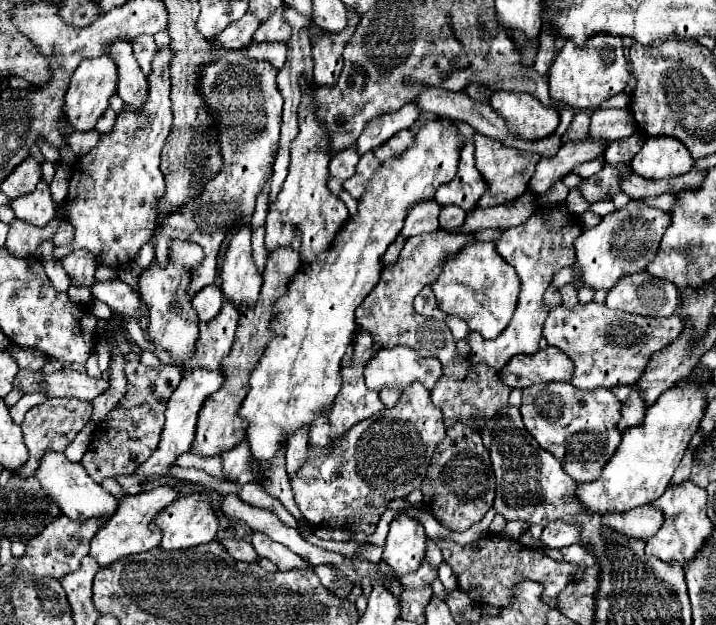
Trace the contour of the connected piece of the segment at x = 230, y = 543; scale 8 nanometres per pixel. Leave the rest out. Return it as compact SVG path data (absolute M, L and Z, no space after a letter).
M219 539L219 543L227 549L227 553L231 553L231 557L235 561L245 561L245 563L253 563L255 561L255 549L249 541L243 539Z

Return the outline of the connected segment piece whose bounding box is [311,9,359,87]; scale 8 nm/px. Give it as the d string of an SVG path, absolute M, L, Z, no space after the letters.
M349 9L349 13L351 13L351 21L347 21L347 29L339 33L323 33L323 37L311 37L313 79L317 87L335 85L343 69L343 49L347 41L351 41L359 23L359 13L355 13L355 9Z

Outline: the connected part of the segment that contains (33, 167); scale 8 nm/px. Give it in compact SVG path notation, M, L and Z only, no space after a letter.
M27 157L23 165L17 165L11 175L3 181L1 191L9 197L9 201L35 191L35 185L41 179L41 167L33 157Z

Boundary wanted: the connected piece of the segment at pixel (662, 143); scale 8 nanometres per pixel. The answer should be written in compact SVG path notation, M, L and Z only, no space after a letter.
M647 137L629 165L641 177L667 179L687 173L693 167L693 157L675 137Z

